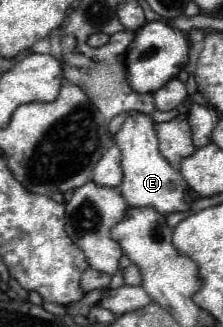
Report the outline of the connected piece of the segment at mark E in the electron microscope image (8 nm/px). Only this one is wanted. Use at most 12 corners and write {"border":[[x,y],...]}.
{"border":[[147,114],[115,134],[123,198],[133,208],[187,212],[187,184],[157,148]]}

